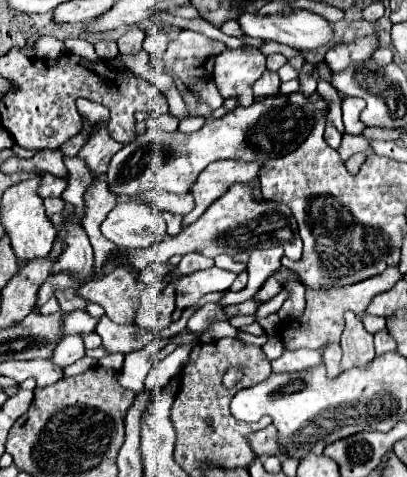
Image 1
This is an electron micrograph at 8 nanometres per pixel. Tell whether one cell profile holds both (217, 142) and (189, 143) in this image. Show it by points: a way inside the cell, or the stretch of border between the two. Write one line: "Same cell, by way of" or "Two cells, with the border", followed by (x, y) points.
Same cell, by way of (203, 143)

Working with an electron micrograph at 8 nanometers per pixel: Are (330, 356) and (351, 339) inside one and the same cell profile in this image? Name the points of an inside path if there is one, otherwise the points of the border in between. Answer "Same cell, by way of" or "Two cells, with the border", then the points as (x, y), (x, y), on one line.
Two cells, with the border (339, 343), (343, 352), (340, 364), (341, 369), (343, 371)

